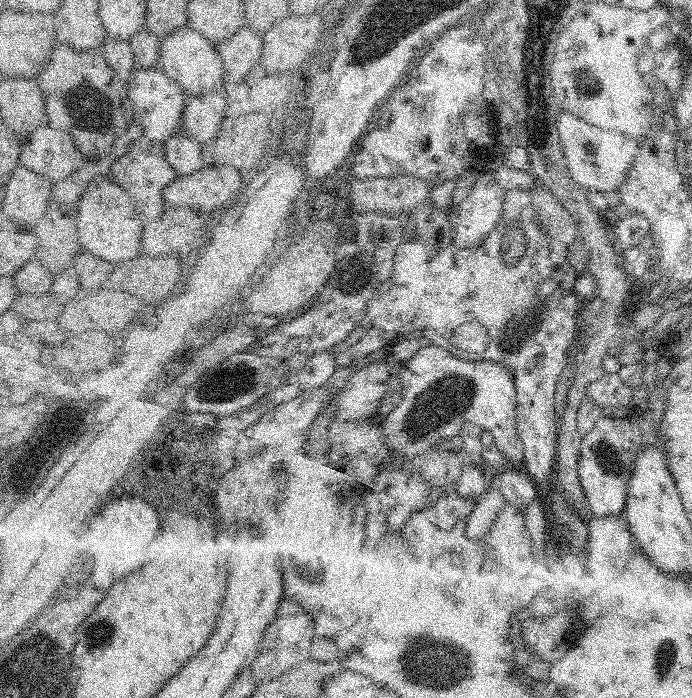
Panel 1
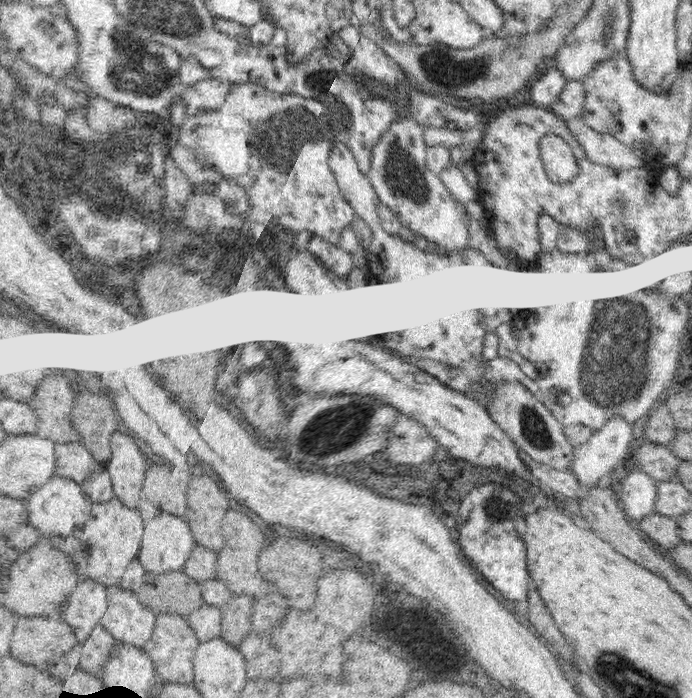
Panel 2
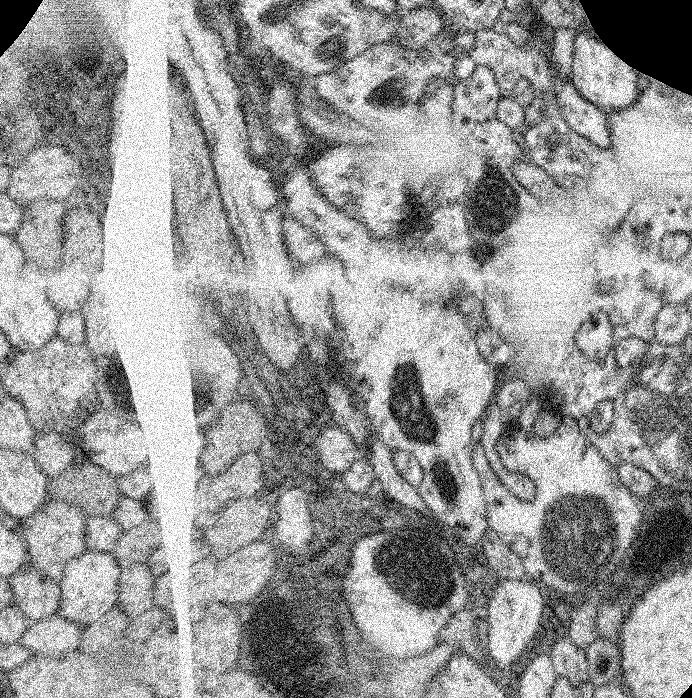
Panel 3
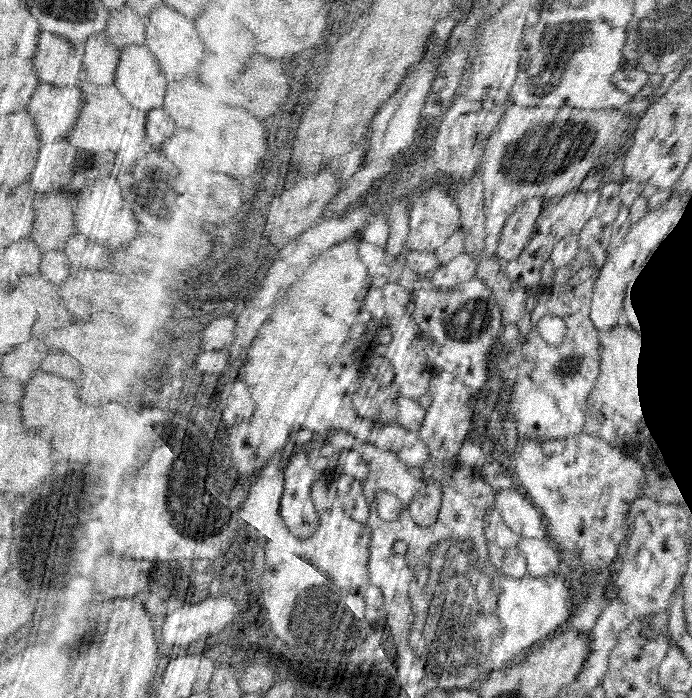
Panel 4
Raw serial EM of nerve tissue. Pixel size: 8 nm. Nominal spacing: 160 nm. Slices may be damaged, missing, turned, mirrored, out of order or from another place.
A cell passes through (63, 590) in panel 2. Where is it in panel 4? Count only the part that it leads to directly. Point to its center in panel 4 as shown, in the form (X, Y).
(57, 60)

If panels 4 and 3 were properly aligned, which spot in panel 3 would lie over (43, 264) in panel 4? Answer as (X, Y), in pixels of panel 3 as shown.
(133, 514)

